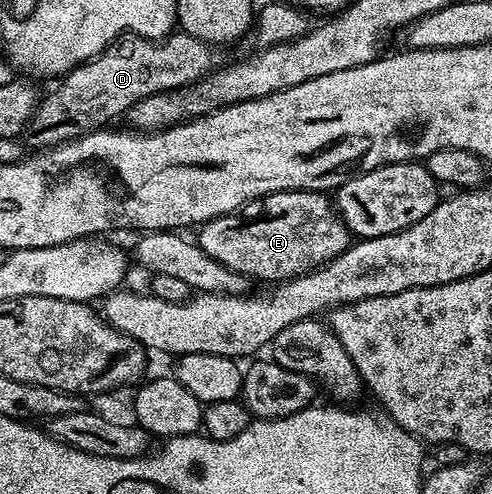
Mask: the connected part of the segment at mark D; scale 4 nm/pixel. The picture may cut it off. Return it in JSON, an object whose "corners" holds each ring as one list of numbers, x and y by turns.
{"corners":[[177,30,168,36,150,38,125,34,105,51,64,73,61,85,42,99,27,125,29,140,38,149,51,148,87,132,101,130,108,120,124,117,129,107,157,92,170,92,200,80,214,71,214,49,208,43]]}

